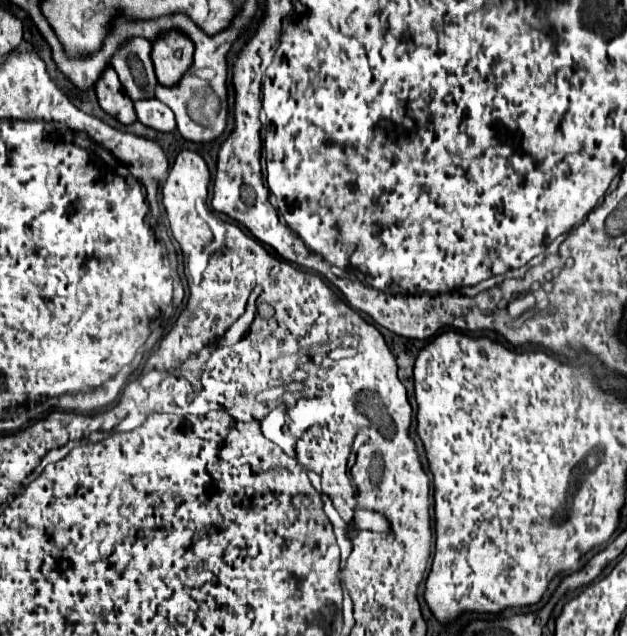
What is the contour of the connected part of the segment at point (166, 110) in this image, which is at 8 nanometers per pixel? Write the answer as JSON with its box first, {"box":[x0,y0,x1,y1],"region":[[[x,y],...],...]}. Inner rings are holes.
{"box":[134,99,176,131],"region":[[[158,99],[134,101],[134,111],[136,111],[140,123],[144,123],[146,127],[152,127],[156,131],[172,131],[176,127],[174,113],[170,113],[170,107],[166,107]]]}

